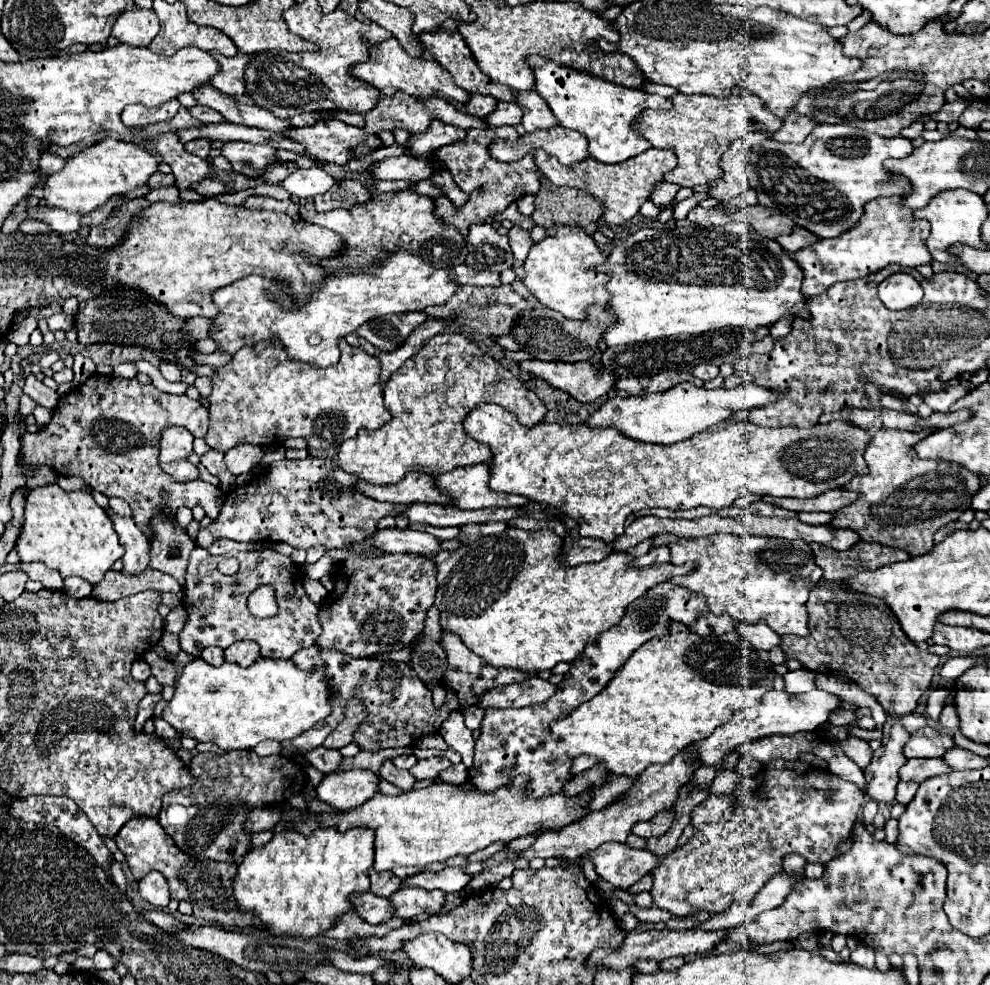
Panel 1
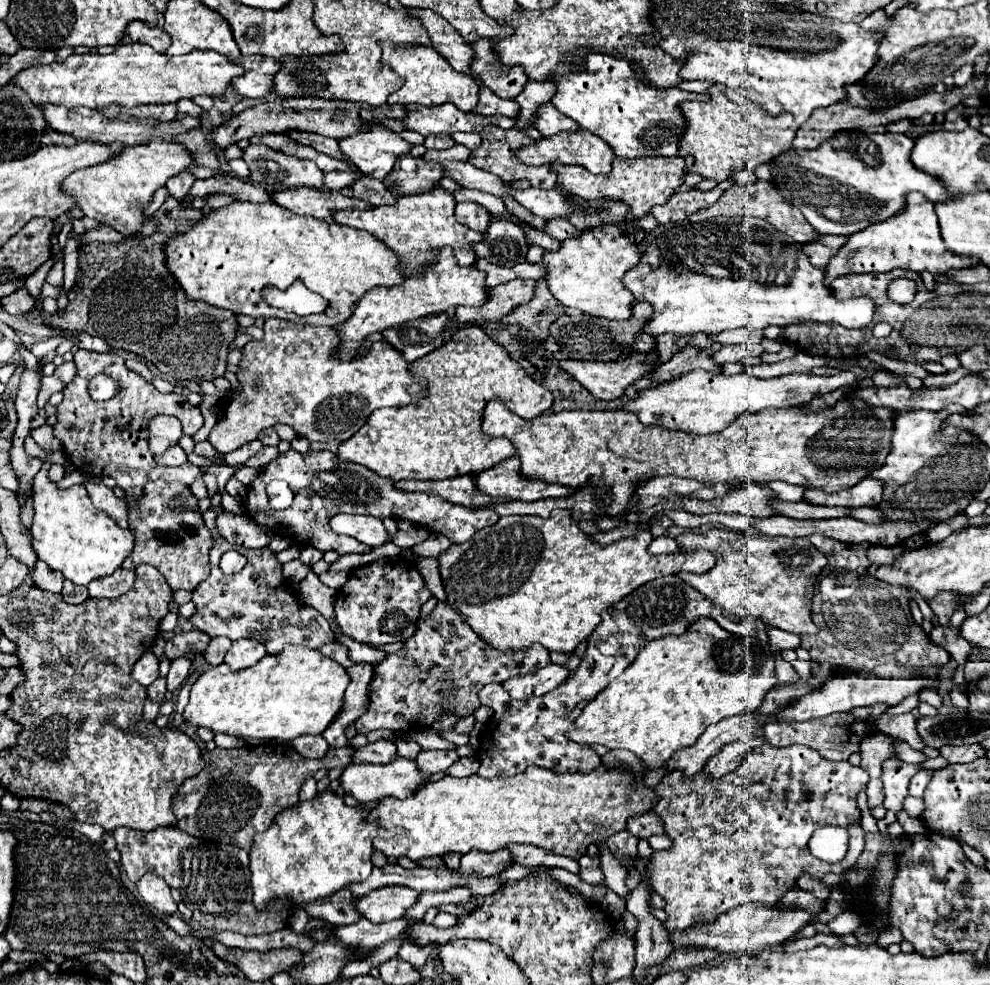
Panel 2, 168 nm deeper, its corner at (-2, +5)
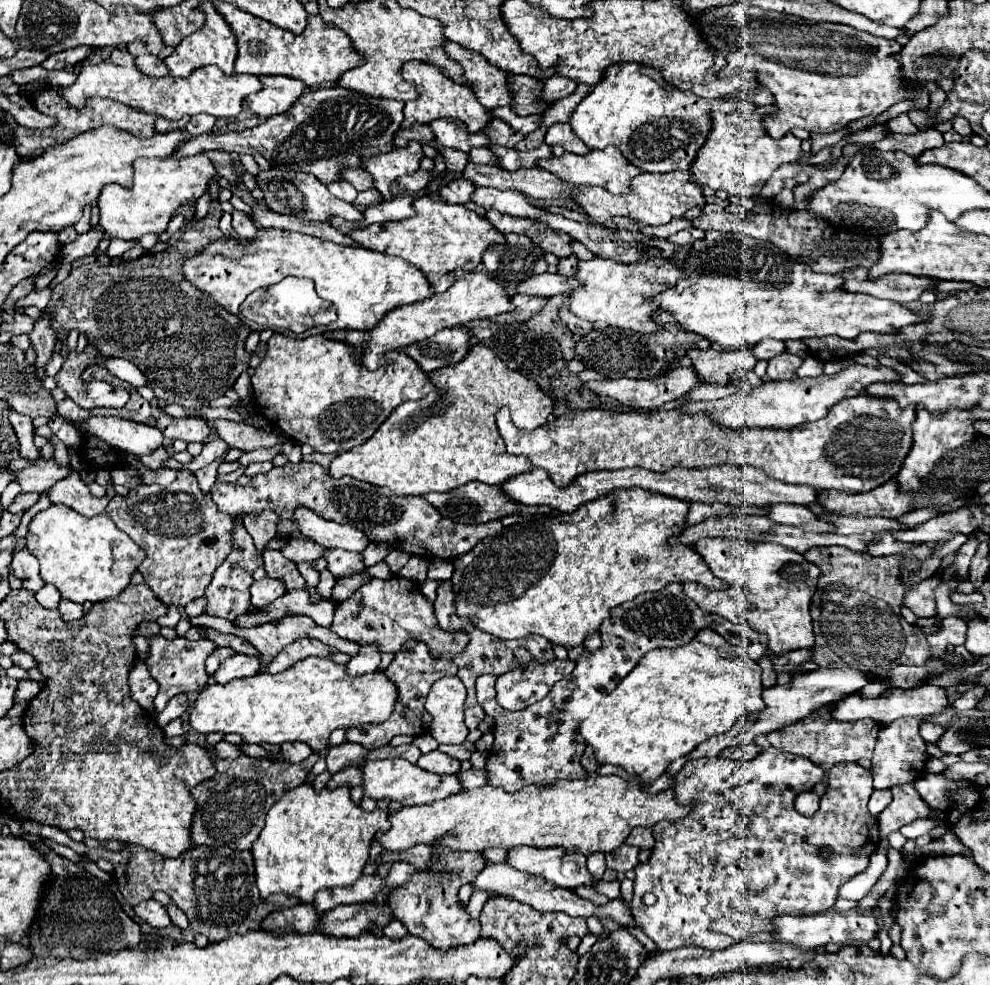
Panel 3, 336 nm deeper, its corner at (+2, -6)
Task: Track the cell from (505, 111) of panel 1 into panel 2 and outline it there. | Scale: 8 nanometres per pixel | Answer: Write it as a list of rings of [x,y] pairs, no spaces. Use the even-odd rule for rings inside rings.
[[[528,81],[524,91],[516,97],[516,101],[520,103],[520,115],[516,117],[518,121],[518,129],[524,129],[526,121],[536,113],[536,109],[544,103],[552,101],[552,95],[556,93],[556,83],[548,81],[548,83],[538,83],[538,81]]]

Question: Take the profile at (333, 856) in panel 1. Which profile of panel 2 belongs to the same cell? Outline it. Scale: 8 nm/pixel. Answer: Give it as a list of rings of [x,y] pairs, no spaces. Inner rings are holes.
[[[324,791],[310,801],[280,811],[270,829],[256,835],[250,849],[254,905],[262,909],[278,895],[290,895],[292,903],[308,905],[352,881],[364,881],[372,873],[372,839],[378,831],[376,821],[366,823],[368,813],[360,805],[348,807],[334,791]]]

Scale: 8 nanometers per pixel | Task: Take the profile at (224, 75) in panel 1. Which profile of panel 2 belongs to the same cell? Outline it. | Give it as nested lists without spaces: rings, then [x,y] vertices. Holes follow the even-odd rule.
[[[242,57],[242,65],[246,67],[244,77],[234,79],[232,87],[242,95],[242,97],[256,97],[262,99],[274,89],[274,75],[282,69],[282,63],[278,59],[270,57]]]

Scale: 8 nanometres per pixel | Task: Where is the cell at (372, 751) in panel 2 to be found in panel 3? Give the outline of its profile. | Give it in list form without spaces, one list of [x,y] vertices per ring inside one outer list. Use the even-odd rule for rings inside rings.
[[[346,742],[342,746],[332,746],[328,756],[326,756],[326,764],[328,764],[328,772],[336,774],[346,766],[358,764],[358,762],[366,762],[366,756],[370,752],[364,750],[364,746],[356,746],[352,742]]]

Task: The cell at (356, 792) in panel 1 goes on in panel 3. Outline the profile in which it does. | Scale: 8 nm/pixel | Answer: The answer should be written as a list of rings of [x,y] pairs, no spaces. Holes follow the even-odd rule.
[[[388,758],[388,760],[370,760],[364,764],[364,780],[362,780],[362,788],[364,788],[364,798],[372,798],[372,800],[394,800],[400,802],[402,806],[416,806],[416,804],[428,804],[440,798],[448,798],[450,794],[456,794],[462,790],[458,776],[440,776],[440,774],[432,774],[426,770],[420,770],[416,764],[410,764],[408,760],[402,758]]]

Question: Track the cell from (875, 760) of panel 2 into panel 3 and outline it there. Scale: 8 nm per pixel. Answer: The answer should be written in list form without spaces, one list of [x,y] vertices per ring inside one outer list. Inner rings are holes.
[[[900,718],[880,728],[872,756],[872,768],[870,768],[876,790],[888,790],[892,786],[910,784],[924,772],[928,754],[926,754],[926,742],[918,734],[918,726],[920,722],[916,722],[916,718]]]

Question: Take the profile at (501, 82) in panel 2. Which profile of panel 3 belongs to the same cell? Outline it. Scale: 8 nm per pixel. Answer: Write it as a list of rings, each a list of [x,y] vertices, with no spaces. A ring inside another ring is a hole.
[[[508,72],[508,90],[514,98],[514,104],[510,106],[512,112],[518,116],[528,116],[528,114],[540,114],[546,108],[538,104],[538,96],[542,92],[542,82],[526,76],[526,74],[512,74]]]

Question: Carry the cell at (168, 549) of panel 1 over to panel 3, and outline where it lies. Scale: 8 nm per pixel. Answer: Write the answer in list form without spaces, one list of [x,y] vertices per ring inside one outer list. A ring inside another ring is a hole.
[[[182,470],[168,488],[150,484],[130,490],[128,496],[114,496],[108,504],[106,514],[110,514],[114,524],[128,536],[132,536],[134,542],[146,552],[146,558],[138,566],[138,572],[144,576],[144,582],[154,590],[160,602],[166,606],[184,606],[186,602],[200,598],[204,594],[204,588],[210,584],[214,570],[224,562],[230,552],[232,516],[220,512],[212,498],[200,492],[194,474],[186,470]]]

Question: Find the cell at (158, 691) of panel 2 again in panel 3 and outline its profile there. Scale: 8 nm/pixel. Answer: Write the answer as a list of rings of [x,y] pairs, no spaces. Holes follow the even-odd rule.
[[[160,634],[154,636],[150,640],[150,654],[146,658],[148,670],[152,674],[152,678],[160,684],[160,692],[154,698],[154,708],[156,712],[164,710],[166,702],[180,694],[180,692],[198,692],[204,688],[204,684],[208,684],[208,674],[204,668],[204,660],[208,654],[212,654],[212,650],[216,648],[214,642],[202,638],[202,640],[188,640],[188,638],[174,638],[174,640],[166,640]]]

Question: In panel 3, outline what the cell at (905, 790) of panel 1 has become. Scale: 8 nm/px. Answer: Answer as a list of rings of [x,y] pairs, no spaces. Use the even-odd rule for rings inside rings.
[[[922,774],[914,780],[914,788],[922,794],[922,798],[930,804],[930,808],[934,810],[946,810],[948,802],[946,802],[946,790],[956,788],[958,784],[962,784],[964,780],[948,780],[940,774]]]

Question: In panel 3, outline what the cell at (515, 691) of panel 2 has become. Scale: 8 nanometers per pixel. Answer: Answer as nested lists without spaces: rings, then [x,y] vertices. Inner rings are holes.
[[[554,660],[554,662],[546,662],[546,664],[528,664],[524,670],[508,672],[496,680],[496,698],[498,698],[500,706],[504,706],[506,710],[526,708],[526,706],[542,700],[552,690],[552,686],[560,678],[570,676],[572,670],[574,670],[574,662],[570,662],[570,660]]]

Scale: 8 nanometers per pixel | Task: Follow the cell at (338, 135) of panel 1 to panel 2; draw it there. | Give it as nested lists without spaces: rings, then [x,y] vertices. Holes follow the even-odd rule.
[[[372,127],[372,131],[362,131],[356,135],[350,135],[340,141],[340,149],[350,157],[350,161],[362,171],[362,175],[368,175],[372,179],[384,179],[392,169],[400,155],[410,153],[412,145],[404,141],[398,133],[386,129],[386,127]]]

